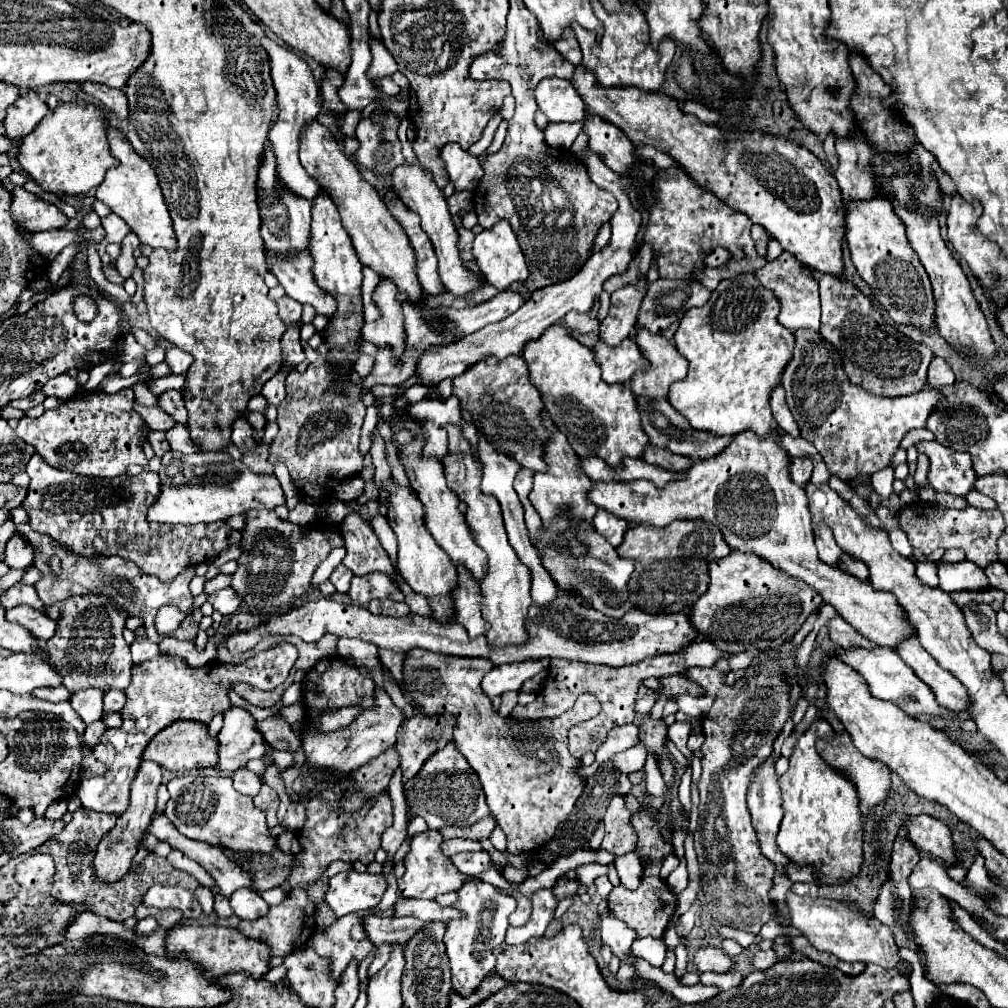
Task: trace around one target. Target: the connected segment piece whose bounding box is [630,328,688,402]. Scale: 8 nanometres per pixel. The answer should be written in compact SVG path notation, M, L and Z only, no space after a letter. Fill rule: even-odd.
M636 328L636 342L642 354L646 354L650 362L654 362L654 370L650 370L650 374L638 374L638 378L630 382L632 392L652 402L658 398L668 398L672 382L686 378L688 360L680 356L676 346L664 336L646 334L646 330Z

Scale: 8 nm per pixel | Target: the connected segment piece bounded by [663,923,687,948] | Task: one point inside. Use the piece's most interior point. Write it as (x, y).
(671, 938)

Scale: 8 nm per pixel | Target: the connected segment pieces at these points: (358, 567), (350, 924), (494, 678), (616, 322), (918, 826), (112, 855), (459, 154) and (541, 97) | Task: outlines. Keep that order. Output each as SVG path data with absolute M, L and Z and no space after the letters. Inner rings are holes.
M350 512L344 518L342 536L346 538L346 556L342 560L344 566L350 566L350 570L356 576L364 576L370 572L384 572L398 586L396 568L388 558L388 552L378 542L372 526L366 526L366 522L358 518L358 512Z
M350 914L338 918L338 922L330 930L314 932L310 936L308 946L312 946L318 956L330 962L330 976L336 982L340 982L342 972L352 960L360 964L372 950L372 942L368 942L362 930L362 916L364 914Z
M550 658L542 660L526 660L516 664L502 664L494 666L484 678L482 678L482 690L490 700L498 700L504 692L518 692L522 682L538 674L542 668L546 668Z
M646 278L634 286L624 286L612 294L612 306L608 316L600 324L600 340L618 346L636 328L636 316L646 294Z
M906 814L902 818L902 826L908 832L908 840L916 848L930 852L938 858L944 858L948 864L952 864L956 860L952 834L944 822L940 822L932 816L926 816L926 814L920 814L920 816Z
M142 760L138 774L130 786L128 810L118 818L116 826L110 830L110 834L106 834L106 838L102 838L102 842L98 844L98 850L96 850L94 870L96 870L96 878L102 884L112 886L128 872L132 856L136 854L136 842L138 842L138 838L142 838L142 834L146 834L146 826L150 824L150 814L154 814L154 810L156 810L156 788L158 788L160 780L162 780L160 766L156 762Z
M448 142L438 148L438 158L444 162L444 170L456 192L474 190L474 186L478 186L484 172L476 156L462 150L456 142Z
M544 78L534 96L538 110L544 112L550 122L580 122L584 118L586 104L570 80Z

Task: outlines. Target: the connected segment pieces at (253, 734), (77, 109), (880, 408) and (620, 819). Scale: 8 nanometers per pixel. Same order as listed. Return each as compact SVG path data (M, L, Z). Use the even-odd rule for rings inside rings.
M230 706L224 712L224 726L218 734L218 742L218 768L224 772L244 768L250 760L262 758L268 750L264 736L256 728L254 716L240 706Z
M84 102L60 104L56 110L48 112L48 118L22 140L16 160L42 190L64 196L78 196L98 188L106 170L118 162L106 140L106 118L100 108Z
M810 330L796 332L794 358L782 374L782 386L786 390L786 404L800 426L802 438L816 446L830 474L840 480L850 480L860 474L872 476L886 468L900 440L910 430L924 428L926 420L944 398L942 392L932 388L902 398L874 398L866 394L866 390L850 386L834 346L818 332Z
M615 795L604 814L606 834L602 848L612 854L626 854L632 852L636 846L636 834L630 828L631 814L626 806L625 796Z

